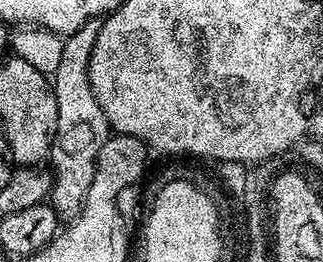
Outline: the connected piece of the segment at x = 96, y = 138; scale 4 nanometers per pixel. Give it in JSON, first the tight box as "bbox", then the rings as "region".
{"bbox":[48,18,112,218],"region":[[[91,18],[87,24],[80,26],[80,30],[76,30],[74,33],[72,33],[72,35],[63,39],[63,50],[61,51],[60,66],[56,67],[56,70],[52,75],[54,93],[56,94],[56,134],[54,135],[54,145],[50,147],[50,155],[48,157],[49,163],[54,163],[54,168],[52,167],[53,187],[49,192],[48,203],[51,204],[51,206],[54,208],[54,211],[57,212],[59,217],[62,218],[73,218],[77,216],[79,210],[81,210],[84,206],[84,198],[88,198],[88,190],[96,178],[96,166],[98,165],[98,159],[104,150],[104,146],[107,144],[107,142],[109,142],[112,135],[112,129],[110,123],[108,122],[108,118],[104,114],[104,110],[100,106],[100,102],[96,100],[96,94],[90,85],[90,63],[92,62],[92,50],[96,46],[96,38],[98,37],[99,27],[99,21],[97,19]]]}

